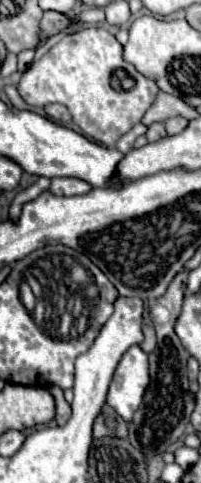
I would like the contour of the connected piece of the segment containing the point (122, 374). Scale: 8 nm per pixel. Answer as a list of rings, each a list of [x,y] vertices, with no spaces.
[[[131,346],[123,354],[113,374],[109,394],[107,394],[107,404],[115,408],[115,412],[123,420],[129,422],[129,418],[135,414],[137,406],[141,404],[147,384],[149,384],[147,354],[139,346]]]

